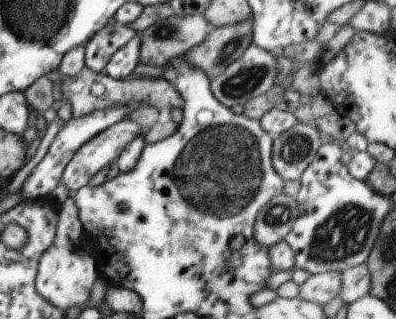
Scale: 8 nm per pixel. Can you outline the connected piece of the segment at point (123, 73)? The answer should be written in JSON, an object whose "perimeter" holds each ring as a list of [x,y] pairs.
{"perimeter":[[[132,36],[132,39],[112,55],[106,64],[104,73],[114,79],[126,79],[134,75],[135,67],[140,63],[141,36]]]}

